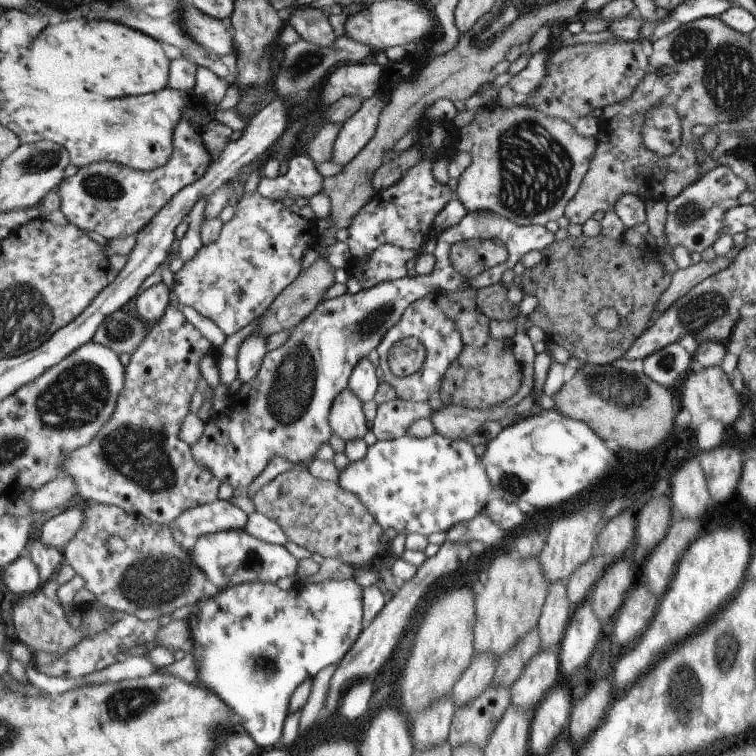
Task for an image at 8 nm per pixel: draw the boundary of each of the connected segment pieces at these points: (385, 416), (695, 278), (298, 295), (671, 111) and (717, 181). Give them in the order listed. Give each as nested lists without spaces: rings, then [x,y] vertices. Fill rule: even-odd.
[[[390,400],[378,405],[376,419],[370,424],[371,430],[379,441],[396,439],[407,435],[416,420],[432,418],[434,412],[427,402]]]
[[[731,247],[728,250],[728,255],[715,255],[711,261],[699,261],[689,265],[686,269],[677,269],[672,278],[672,284],[667,291],[664,292],[662,299],[658,303],[658,308],[654,313],[654,318],[662,315],[667,309],[675,305],[678,300],[685,296],[696,284],[702,280],[709,278],[711,275],[722,271],[728,267],[734,256],[740,250],[736,247]]]
[[[325,260],[315,261],[304,273],[301,273],[285,290],[284,294],[270,306],[268,313],[262,318],[253,333],[263,333],[271,336],[281,332],[281,330],[297,327],[298,324],[306,319],[321,303],[324,292],[335,283],[335,269]]]
[[[673,105],[655,106],[648,112],[641,144],[661,157],[670,157],[680,147],[683,136],[682,118]],[[647,124],[647,126],[645,126]]]
[[[711,165],[703,171],[681,194],[671,199],[667,205],[665,235],[673,248],[682,244],[689,252],[700,253],[721,235],[724,212],[738,204],[737,196],[745,190],[743,180],[735,176],[727,165]]]

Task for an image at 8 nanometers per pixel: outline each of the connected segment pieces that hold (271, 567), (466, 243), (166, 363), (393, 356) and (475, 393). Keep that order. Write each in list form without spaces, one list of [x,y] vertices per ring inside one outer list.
[[[244,528],[202,536],[188,551],[196,565],[217,588],[257,581],[275,584],[283,576],[295,577],[299,564],[283,545],[263,542],[251,536]]]
[[[467,239],[452,246],[451,257],[456,269],[466,279],[474,279],[503,264],[508,257],[508,248],[501,239]]]
[[[169,303],[165,314],[151,326],[146,339],[127,365],[126,385],[114,418],[87,447],[64,455],[64,471],[78,484],[77,498],[80,502],[117,505],[150,522],[171,526],[181,513],[219,498],[219,484],[222,482],[205,465],[197,462],[193,446],[180,435],[201,380],[201,360],[205,354],[217,356],[217,346],[187,320],[179,304]]]
[[[419,337],[400,340],[390,351],[390,369],[395,376],[411,376],[423,368],[427,353],[426,346]]]
[[[461,289],[457,292],[440,292],[434,297],[437,306],[451,320],[456,321],[457,328],[460,329],[464,340],[461,354],[452,366],[448,368],[440,388],[439,395],[443,400],[443,404],[461,404],[470,409],[488,409],[491,406],[495,406],[495,404],[513,398],[519,392],[519,388],[523,386],[523,370],[521,370],[519,362],[515,360],[513,346],[507,346],[505,339],[495,340],[491,336],[491,332],[489,332],[490,318],[479,309],[478,294],[479,290],[477,289]]]

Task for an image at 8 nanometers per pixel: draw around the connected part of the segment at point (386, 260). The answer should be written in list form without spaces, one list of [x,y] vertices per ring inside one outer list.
[[[385,243],[366,261],[356,261],[351,257],[345,266],[348,292],[356,295],[382,282],[407,277],[407,262],[411,258],[417,260],[419,254],[418,251]]]

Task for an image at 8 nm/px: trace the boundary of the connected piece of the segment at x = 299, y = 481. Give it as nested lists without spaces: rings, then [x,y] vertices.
[[[307,464],[277,475],[256,492],[252,501],[255,510],[266,514],[281,525],[289,541],[296,542],[323,558],[338,558],[348,565],[369,567],[371,562],[381,558],[386,551],[381,545],[381,534],[385,530],[364,500],[356,492],[345,490],[337,481],[325,480],[314,475]]]

